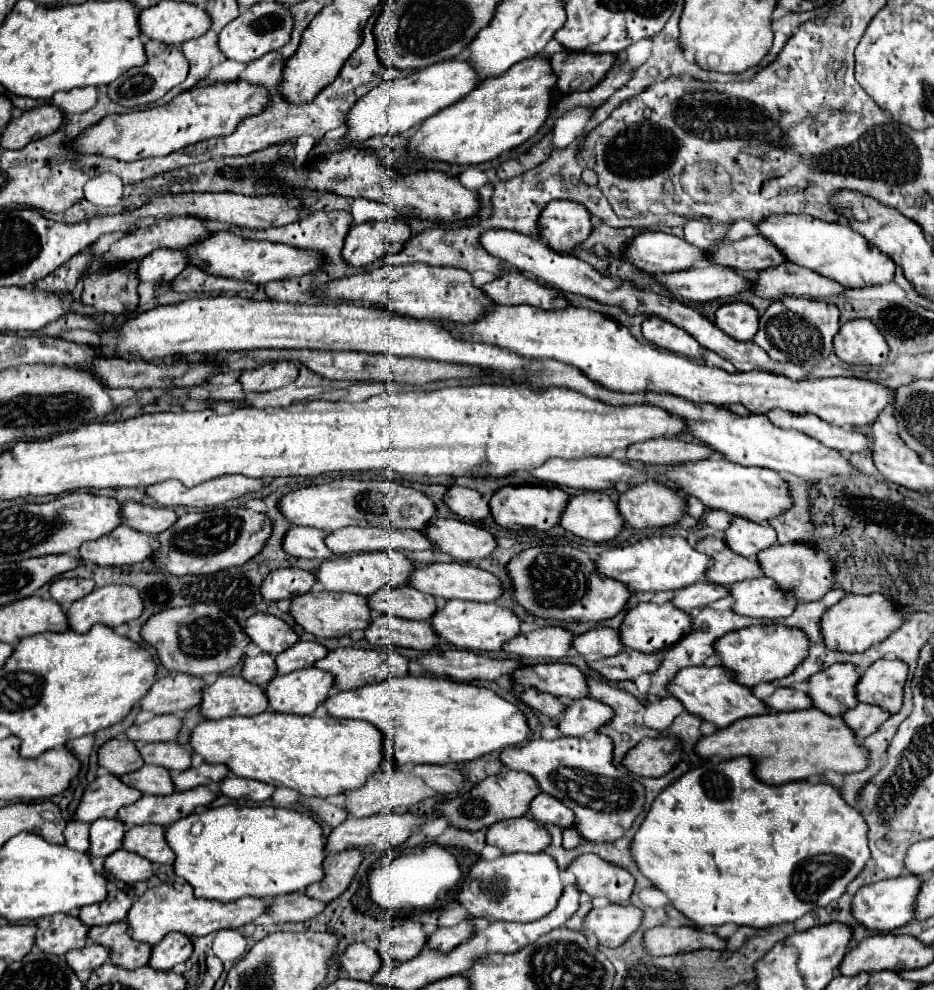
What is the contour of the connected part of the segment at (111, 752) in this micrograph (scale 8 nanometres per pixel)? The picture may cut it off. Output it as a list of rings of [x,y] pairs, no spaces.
[[[112,738],[98,750],[98,764],[116,776],[124,776],[142,768],[144,760],[132,740]]]

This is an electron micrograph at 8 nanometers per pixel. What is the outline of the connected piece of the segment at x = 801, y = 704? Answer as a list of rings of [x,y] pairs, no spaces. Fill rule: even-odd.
[[[776,688],[776,692],[764,700],[770,708],[778,712],[790,712],[790,710],[806,710],[812,708],[812,700],[806,692],[794,690],[794,688]]]

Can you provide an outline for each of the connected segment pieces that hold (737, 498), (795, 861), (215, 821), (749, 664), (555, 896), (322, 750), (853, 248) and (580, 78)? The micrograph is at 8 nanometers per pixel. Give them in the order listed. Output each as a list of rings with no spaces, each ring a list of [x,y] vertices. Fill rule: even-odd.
[[[720,456],[702,460],[702,462],[694,462],[694,464],[684,464],[678,468],[648,466],[648,472],[652,472],[652,470],[666,476],[676,486],[676,490],[680,490],[680,494],[694,494],[704,502],[704,506],[708,506],[712,510],[724,510],[732,516],[744,516],[748,520],[766,522],[794,506],[790,486],[778,472],[766,470],[766,468],[740,466],[740,464],[734,464]]]
[[[750,756],[716,764],[708,760],[664,788],[636,832],[630,850],[640,872],[700,928],[728,922],[752,928],[794,922],[810,910],[838,900],[872,858],[866,820],[844,802],[834,786],[808,780],[788,786],[764,784],[756,776],[756,760]]]
[[[226,804],[220,808],[208,808],[202,814],[186,816],[176,824],[168,826],[166,840],[176,852],[174,870],[192,888],[196,898],[232,902],[242,896],[262,896],[274,898],[280,894],[290,894],[308,888],[316,880],[324,878],[324,858],[326,858],[326,838],[322,826],[308,814],[290,808],[274,806],[236,806]]]
[[[766,624],[766,626],[748,626],[736,632],[730,632],[722,636],[720,642],[714,644],[714,648],[716,648],[716,654],[722,658],[722,666],[736,672],[738,682],[752,688],[758,682],[774,682],[794,672],[796,666],[800,666],[802,660],[808,656],[810,642],[800,628]]]
[[[504,854],[494,860],[480,860],[472,866],[470,876],[464,880],[458,902],[464,904],[474,918],[508,920],[508,922],[534,922],[552,912],[562,896],[564,884],[558,862],[546,854]]]
[[[264,712],[258,716],[232,716],[218,722],[204,720],[192,730],[190,742],[194,754],[200,754],[206,762],[226,764],[236,776],[260,780],[272,786],[286,786],[304,796],[334,796],[348,790],[358,790],[366,784],[368,776],[384,770],[382,756],[382,732],[372,724],[360,720],[340,720],[340,718],[316,718],[316,716],[296,716],[280,712]]]
[[[772,214],[756,224],[758,234],[770,240],[790,262],[812,268],[816,274],[836,280],[844,288],[882,286],[894,280],[896,264],[876,246],[868,244],[862,234],[842,222],[824,222],[808,214]]]
[[[556,52],[550,54],[552,70],[558,76],[558,90],[562,94],[590,90],[602,82],[608,70],[614,66],[616,54],[592,54],[592,52]]]

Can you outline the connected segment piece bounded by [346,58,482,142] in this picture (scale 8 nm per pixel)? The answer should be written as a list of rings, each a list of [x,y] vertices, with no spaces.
[[[462,58],[444,60],[438,64],[420,68],[406,78],[382,82],[380,86],[376,86],[372,92],[362,96],[354,104],[346,120],[346,126],[348,126],[346,138],[352,142],[362,142],[372,136],[406,136],[414,126],[422,124],[426,118],[434,116],[446,106],[468,96],[472,90],[480,86],[480,82],[482,80],[476,68]]]

